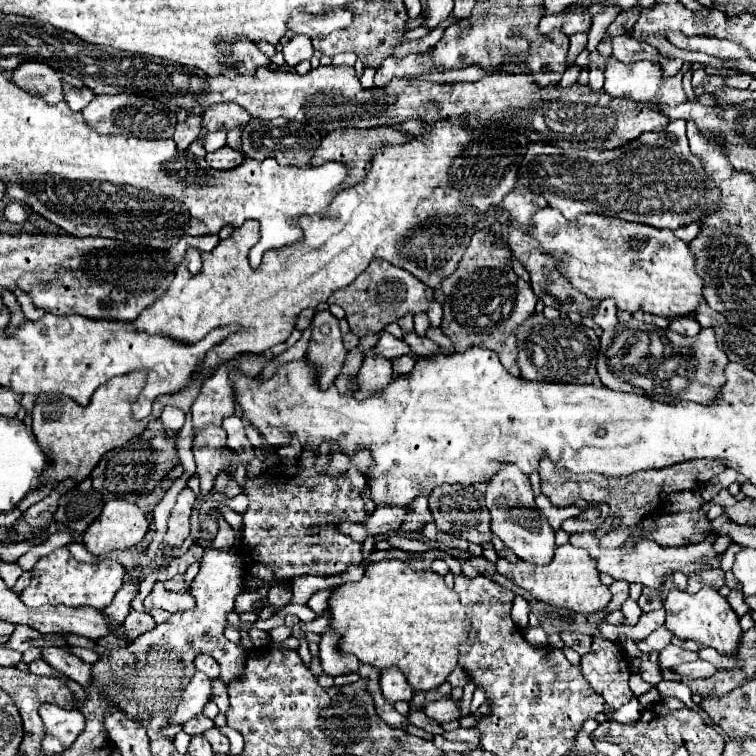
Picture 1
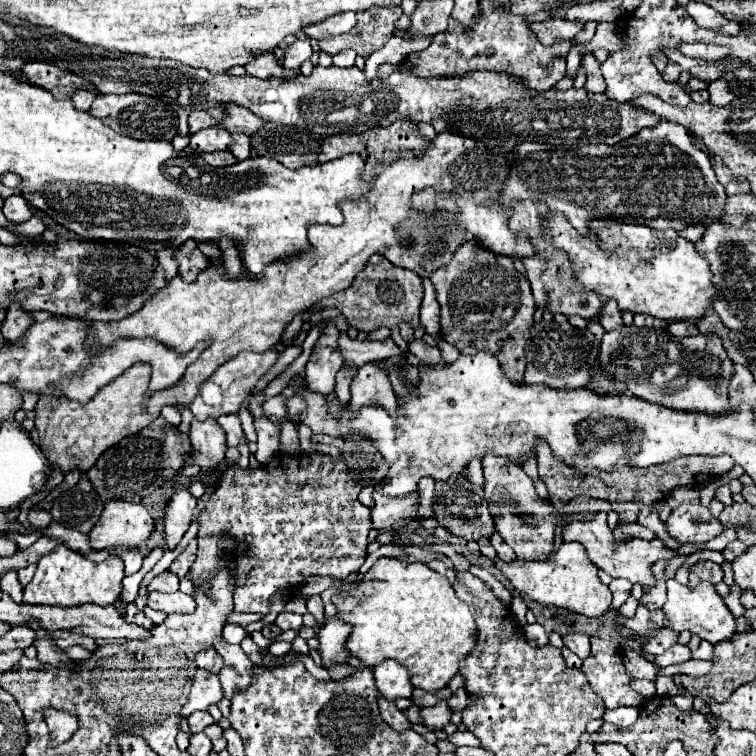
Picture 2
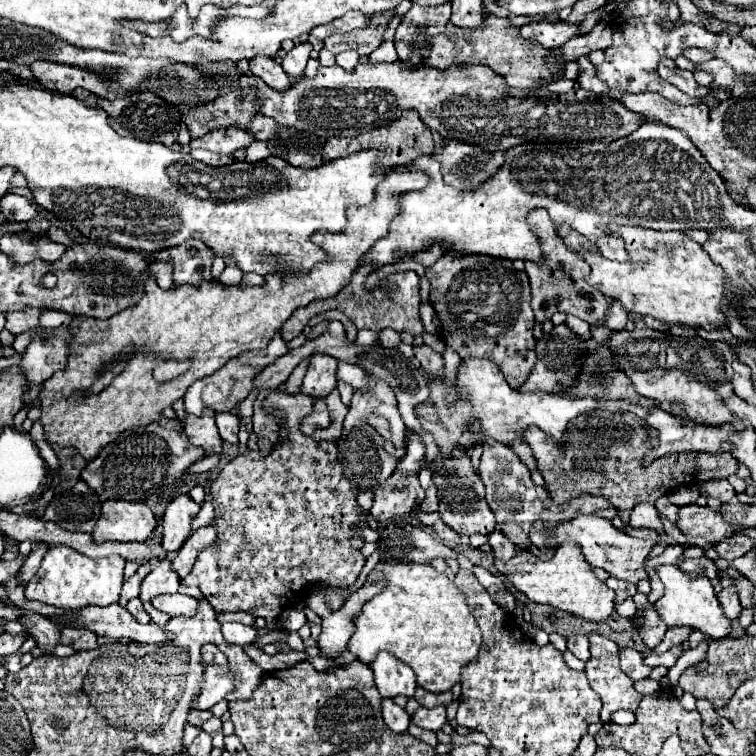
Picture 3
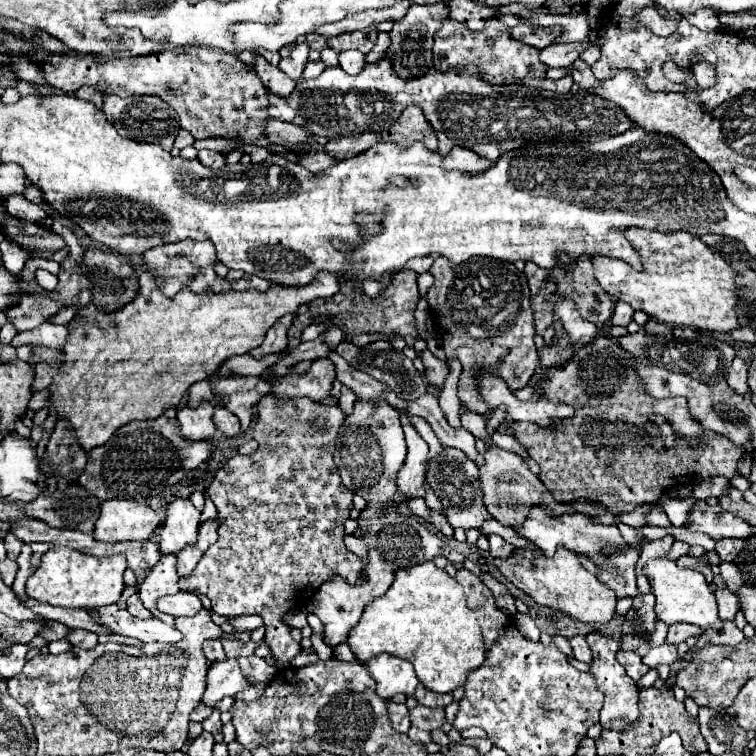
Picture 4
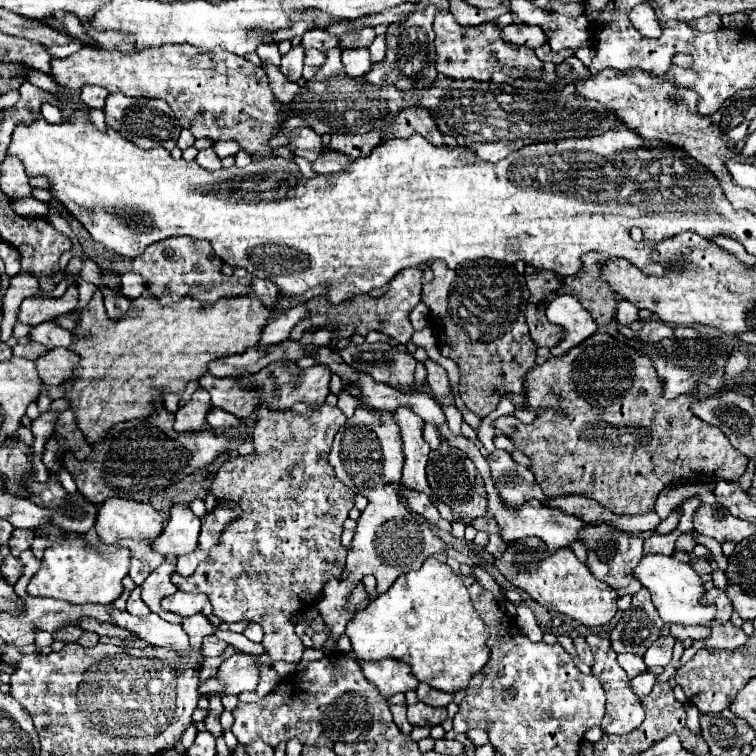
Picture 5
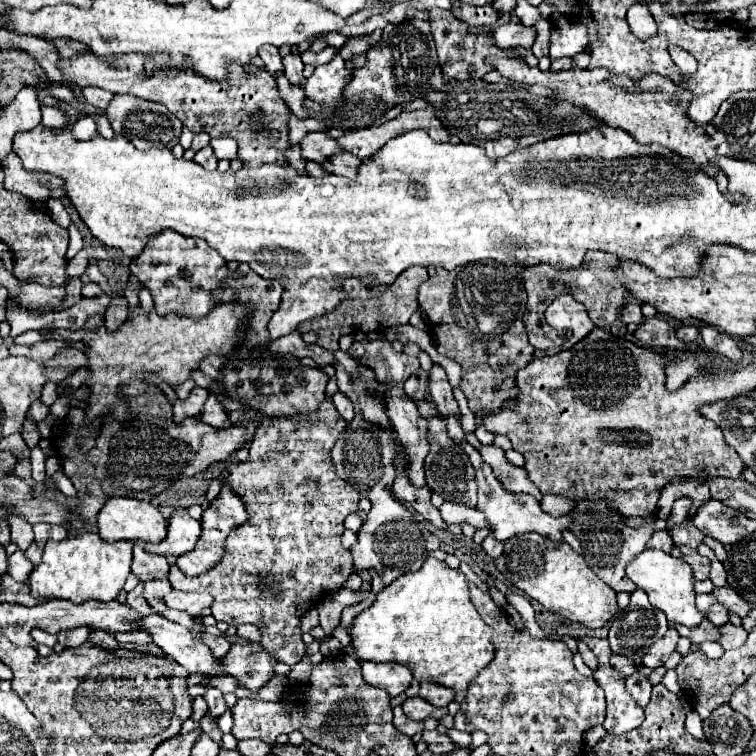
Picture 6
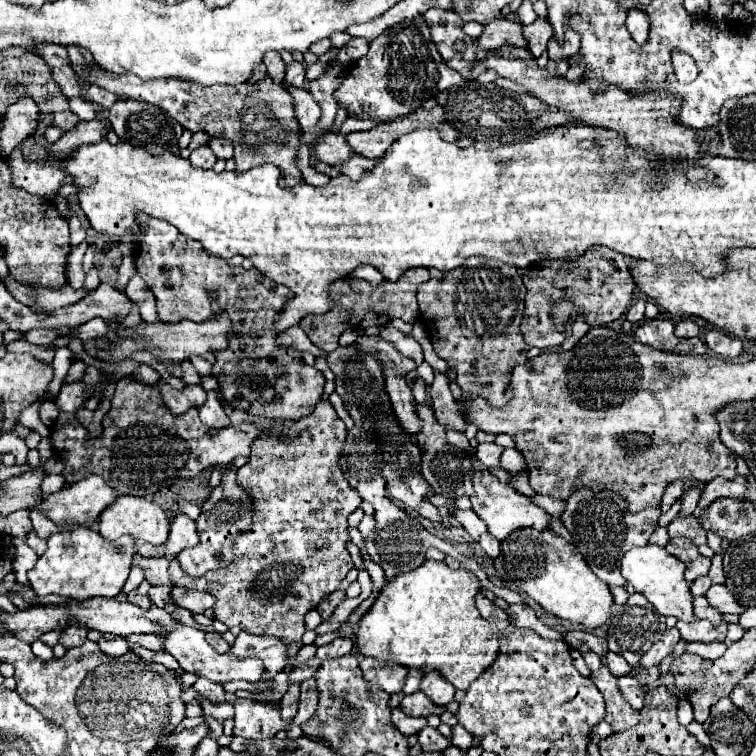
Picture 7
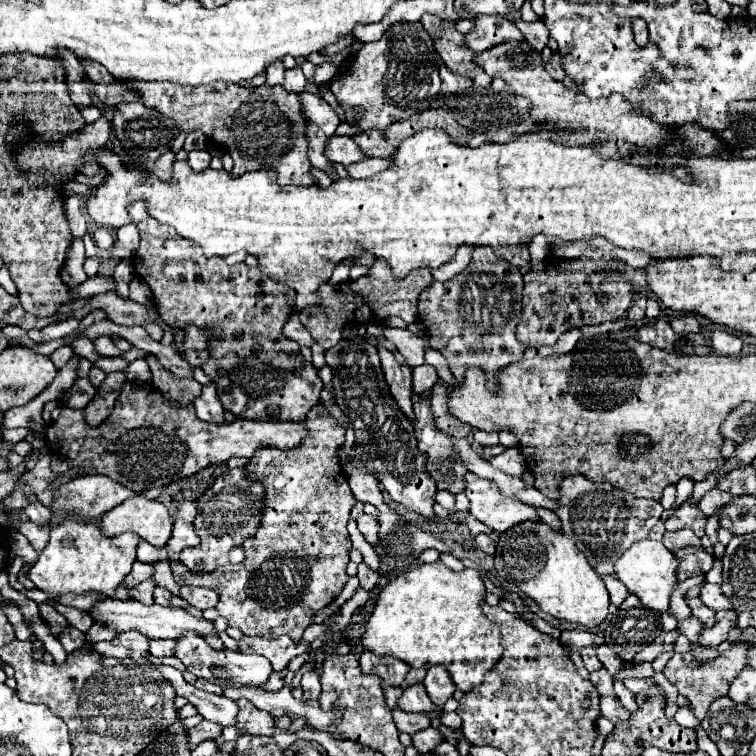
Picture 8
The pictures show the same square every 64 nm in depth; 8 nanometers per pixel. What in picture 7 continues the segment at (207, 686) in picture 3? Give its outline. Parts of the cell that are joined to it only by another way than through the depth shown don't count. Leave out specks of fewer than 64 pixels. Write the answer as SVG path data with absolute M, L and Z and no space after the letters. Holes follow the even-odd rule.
M240 632L230 652L232 656L240 656L240 660L244 658L262 660L266 672L262 680L274 678L274 674L286 666L286 646L280 640L274 640L272 636L254 636L248 632Z

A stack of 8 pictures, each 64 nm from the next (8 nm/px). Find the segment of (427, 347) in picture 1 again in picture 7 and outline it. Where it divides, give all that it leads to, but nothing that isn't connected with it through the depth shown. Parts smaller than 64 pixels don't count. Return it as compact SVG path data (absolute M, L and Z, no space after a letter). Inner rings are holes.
M434 372L434 382L430 386L430 396L432 396L432 410L436 420L442 426L454 426L456 430L464 430L464 416L456 404L456 400L450 394L448 388L448 378L442 372Z

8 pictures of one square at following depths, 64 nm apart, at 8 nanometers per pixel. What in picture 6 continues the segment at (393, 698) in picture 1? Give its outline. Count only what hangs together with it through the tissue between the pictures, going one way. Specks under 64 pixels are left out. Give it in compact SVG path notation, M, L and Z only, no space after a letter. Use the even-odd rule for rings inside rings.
M360 662L364 680L376 688L384 688L390 696L402 694L414 680L412 672L402 664L374 664Z

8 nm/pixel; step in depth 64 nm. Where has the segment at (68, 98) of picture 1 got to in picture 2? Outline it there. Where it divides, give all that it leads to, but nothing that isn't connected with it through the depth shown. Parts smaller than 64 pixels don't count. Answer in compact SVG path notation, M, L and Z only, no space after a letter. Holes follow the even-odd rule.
M78 90L74 96L72 96L72 102L78 110L88 110L90 104L94 100L94 94L90 94L88 90Z

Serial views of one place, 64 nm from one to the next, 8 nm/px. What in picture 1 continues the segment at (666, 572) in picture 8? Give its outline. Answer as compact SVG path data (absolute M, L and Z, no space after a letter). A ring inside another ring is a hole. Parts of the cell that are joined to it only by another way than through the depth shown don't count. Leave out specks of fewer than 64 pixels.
M704 586L698 596L690 596L688 592L672 588L664 602L664 610L666 628L674 632L680 640L694 640L700 646L716 648L720 654L736 654L742 640L742 628L738 624L736 612L728 604L728 600L718 594L718 590Z

